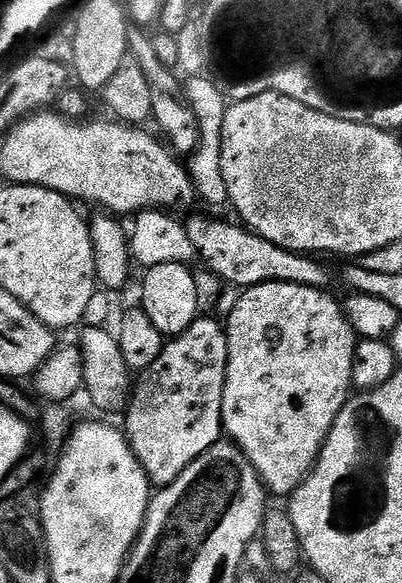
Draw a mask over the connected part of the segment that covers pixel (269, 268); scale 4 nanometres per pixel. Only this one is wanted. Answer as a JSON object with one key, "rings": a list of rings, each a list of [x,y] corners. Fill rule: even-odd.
{"rings":[[[193,216],[187,220],[191,246],[195,246],[200,263],[205,263],[202,265],[226,285],[244,290],[253,288],[256,284],[287,282],[325,290],[335,280],[334,273],[332,276],[317,261],[320,259],[275,246],[275,242],[267,242],[267,238],[258,236],[240,223],[237,224],[224,224],[223,221],[212,220],[209,216]]]}

